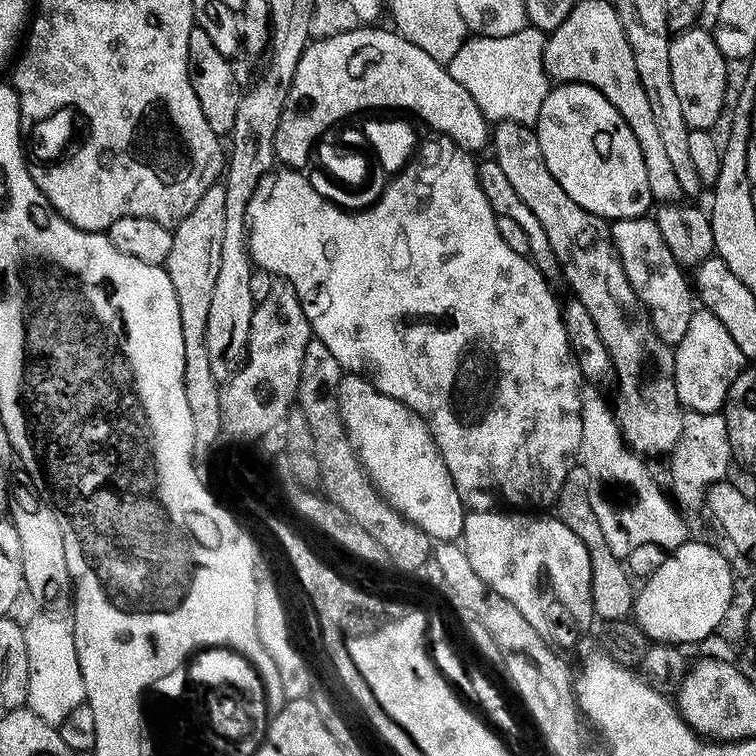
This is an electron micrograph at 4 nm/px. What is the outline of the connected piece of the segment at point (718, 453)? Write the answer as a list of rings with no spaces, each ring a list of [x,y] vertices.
[[[720,412],[684,413],[684,437],[680,439],[672,459],[672,484],[684,496],[696,496],[717,484],[729,475],[728,467],[734,464],[732,443],[728,437],[728,427]]]

